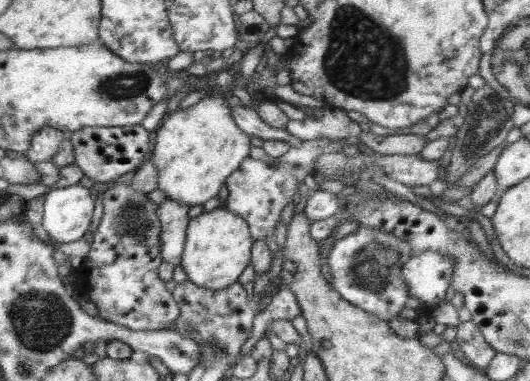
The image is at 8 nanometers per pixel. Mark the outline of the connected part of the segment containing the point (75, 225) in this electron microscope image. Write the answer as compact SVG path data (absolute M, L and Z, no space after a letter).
M82 185L66 186L65 188L51 189L44 198L43 228L57 243L71 243L83 239L91 227L94 202L91 197L95 190Z

